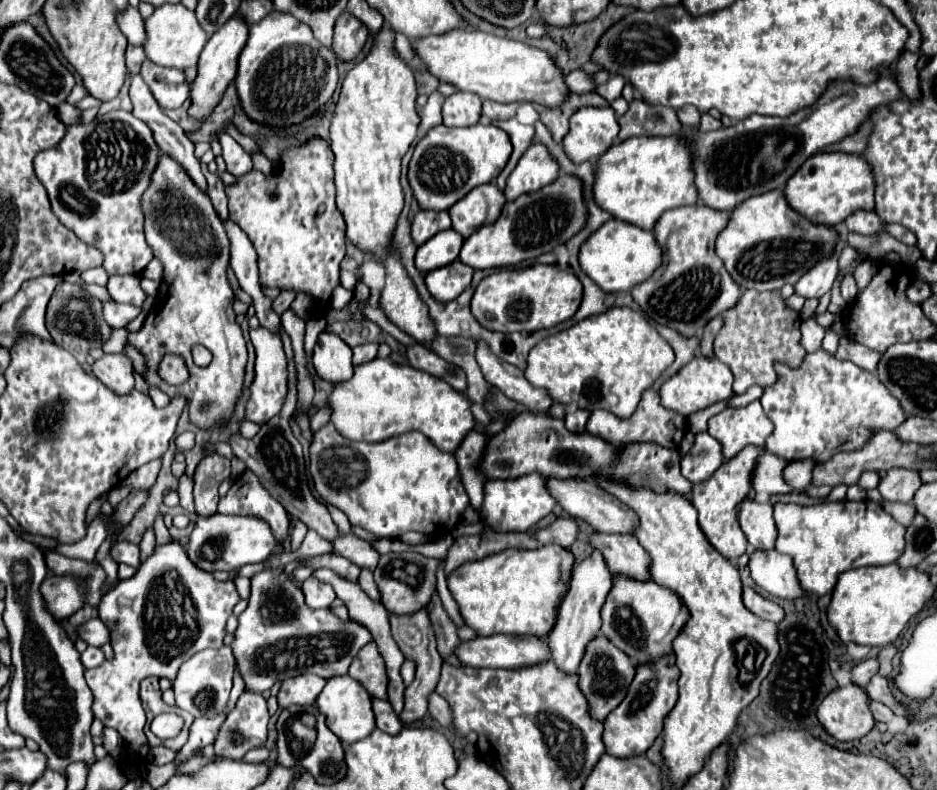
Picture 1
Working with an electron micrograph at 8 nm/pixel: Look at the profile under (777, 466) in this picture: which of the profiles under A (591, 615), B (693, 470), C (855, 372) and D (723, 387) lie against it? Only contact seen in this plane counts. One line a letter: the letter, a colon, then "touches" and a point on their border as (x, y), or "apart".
A: apart
B: apart
C: touches (776, 455)
D: apart

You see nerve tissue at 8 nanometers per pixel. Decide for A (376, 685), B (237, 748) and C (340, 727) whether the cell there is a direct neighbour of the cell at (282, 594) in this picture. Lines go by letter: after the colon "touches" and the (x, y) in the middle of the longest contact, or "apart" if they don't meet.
A: touches (356, 655)
B: touches (253, 691)
C: touches (336, 675)

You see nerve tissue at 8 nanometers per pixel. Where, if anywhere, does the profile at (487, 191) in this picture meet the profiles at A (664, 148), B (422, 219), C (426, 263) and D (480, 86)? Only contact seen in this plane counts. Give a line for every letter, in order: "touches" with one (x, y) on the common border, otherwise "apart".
A: apart
B: touches (450, 219)
C: touches (458, 232)
D: apart

